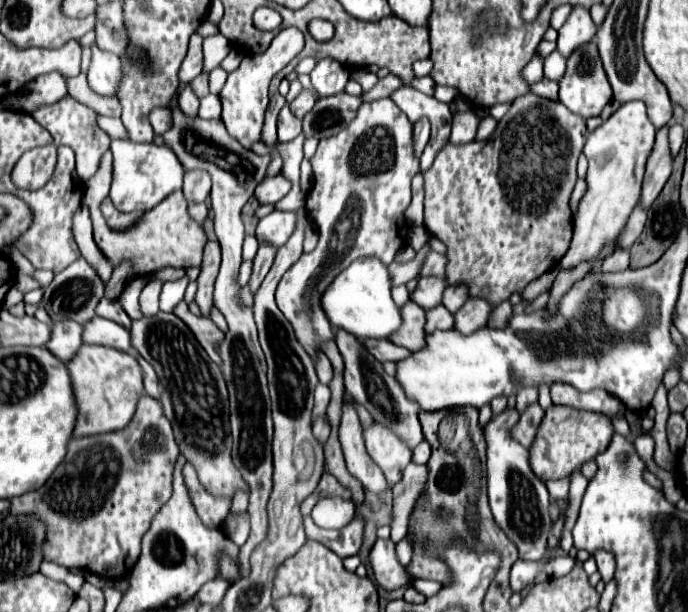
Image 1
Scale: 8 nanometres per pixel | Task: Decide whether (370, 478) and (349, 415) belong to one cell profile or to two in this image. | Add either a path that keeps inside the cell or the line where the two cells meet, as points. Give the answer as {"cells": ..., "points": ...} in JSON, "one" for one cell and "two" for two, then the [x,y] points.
{"cells":"one","points":[[369,478],[353,454]]}

